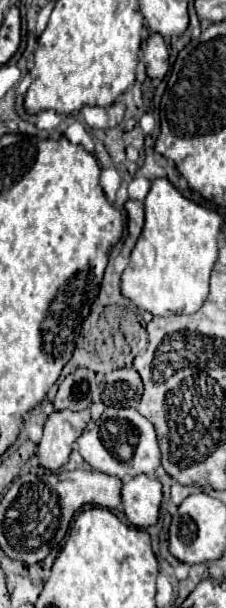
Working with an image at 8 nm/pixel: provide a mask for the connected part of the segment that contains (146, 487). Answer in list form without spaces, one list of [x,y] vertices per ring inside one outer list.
[[[133,476],[123,484],[123,506],[131,524],[137,528],[149,528],[159,520],[159,508],[163,500],[161,482],[151,476]]]

